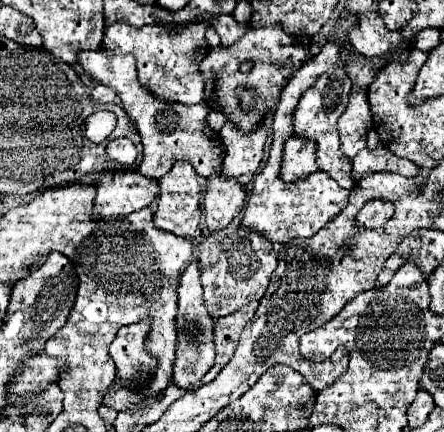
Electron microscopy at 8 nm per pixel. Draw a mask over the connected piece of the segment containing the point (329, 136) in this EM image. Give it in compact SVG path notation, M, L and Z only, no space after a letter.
M328 69L326 77L320 77L304 95L302 101L298 103L296 111L294 111L294 135L296 137L306 137L310 141L316 143L316 163L318 169L328 173L330 179L334 179L342 189L352 189L354 187L354 179L350 175L352 169L352 161L344 157L344 153L340 151L340 139L338 139L338 117L340 113L346 109L348 105L348 97L350 97L350 89L352 89L352 81L348 75L342 73L342 69Z

